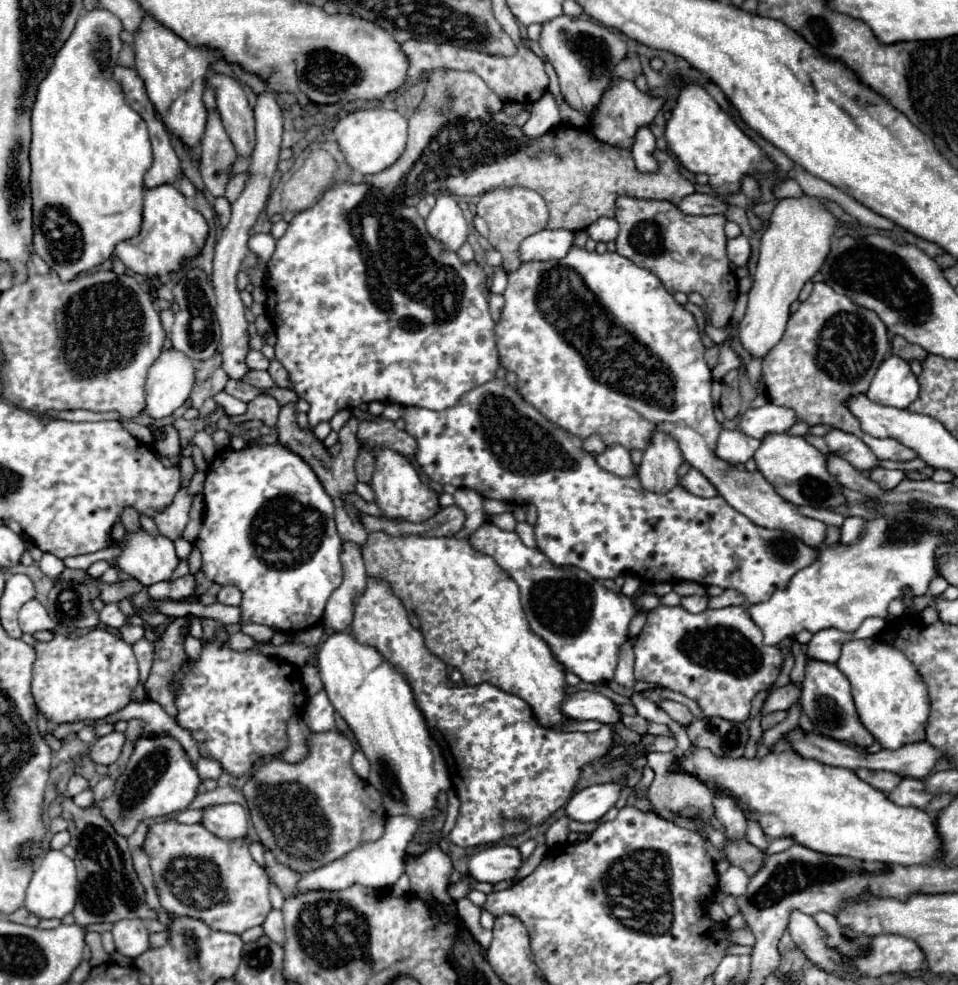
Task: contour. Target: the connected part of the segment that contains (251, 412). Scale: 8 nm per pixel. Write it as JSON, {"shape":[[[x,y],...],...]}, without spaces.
{"shape":[[[262,392],[254,400],[248,402],[248,410],[244,416],[234,416],[230,418],[231,422],[242,423],[250,420],[260,420],[268,426],[276,426],[276,418],[280,412],[280,404],[276,402],[274,396]]]}

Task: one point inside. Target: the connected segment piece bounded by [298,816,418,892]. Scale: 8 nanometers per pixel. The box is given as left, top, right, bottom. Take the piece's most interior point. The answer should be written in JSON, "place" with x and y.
{"place":[379,864]}

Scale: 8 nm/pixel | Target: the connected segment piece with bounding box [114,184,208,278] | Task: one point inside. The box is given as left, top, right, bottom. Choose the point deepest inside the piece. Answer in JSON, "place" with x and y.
{"place":[172,230]}

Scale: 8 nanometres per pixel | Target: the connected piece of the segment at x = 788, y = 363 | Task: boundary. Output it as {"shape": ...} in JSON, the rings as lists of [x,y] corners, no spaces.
{"shape":[[[816,282],[808,300],[804,300],[800,304],[800,308],[794,314],[790,314],[790,320],[788,320],[788,326],[786,326],[782,340],[762,358],[762,378],[766,382],[768,400],[772,404],[788,406],[788,408],[796,410],[798,420],[808,422],[810,426],[828,424],[828,426],[834,426],[838,430],[844,430],[844,432],[858,436],[880,460],[894,460],[894,462],[914,460],[916,452],[908,454],[908,448],[902,446],[900,442],[896,442],[894,438],[880,440],[880,438],[872,438],[872,436],[864,434],[860,430],[858,420],[842,404],[846,396],[868,390],[870,380],[872,380],[874,372],[878,370],[880,362],[884,360],[886,352],[888,352],[888,332],[886,332],[884,322],[872,310],[860,308],[850,298],[836,294],[828,284]]]}

